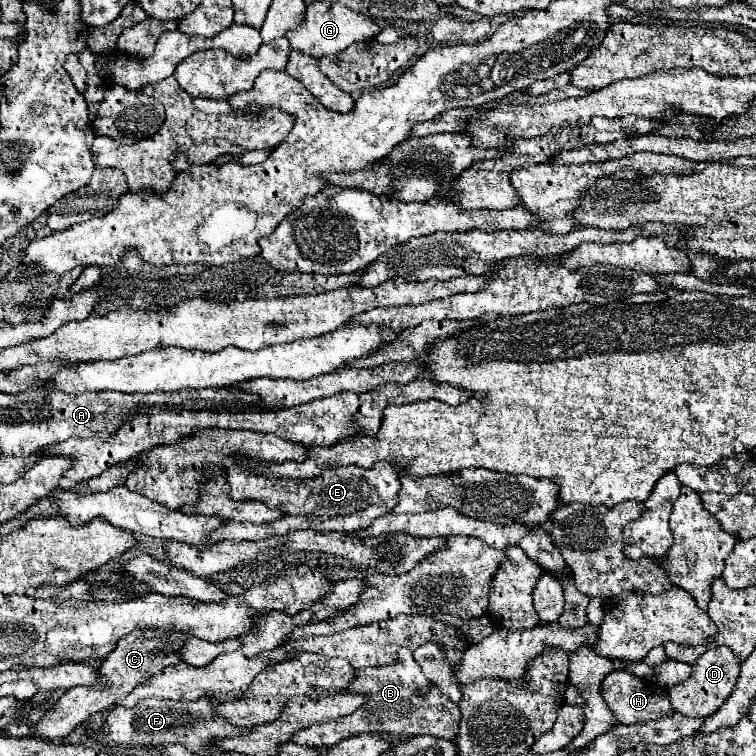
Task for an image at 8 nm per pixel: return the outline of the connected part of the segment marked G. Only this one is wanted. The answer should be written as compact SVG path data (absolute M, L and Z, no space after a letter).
M312 2L306 6L304 18L300 22L298 28L290 30L290 34L286 34L290 46L294 50L300 50L304 54L316 54L320 56L330 56L330 54L338 54L342 50L346 50L350 44L360 42L360 40L370 40L379 34L381 29L375 23L372 16L368 14L360 14L354 12L342 4L328 4L328 2Z

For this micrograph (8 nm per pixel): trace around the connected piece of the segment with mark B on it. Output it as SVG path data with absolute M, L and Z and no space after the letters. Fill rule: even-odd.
M400 650L398 660L394 666L382 666L382 668L366 668L358 670L358 682L350 686L348 692L354 694L366 694L368 702L358 708L358 712L340 718L338 722L330 724L314 724L310 730L300 730L294 734L294 742L308 744L308 746L332 746L338 744L344 738L356 736L356 734L368 734L376 732L382 734L386 740L402 738L402 736L418 736L418 734L430 734L438 738L452 740L454 734L458 734L458 706L450 702L440 690L426 680L420 666L416 664L412 650ZM422 690L428 690L424 696L416 694Z

